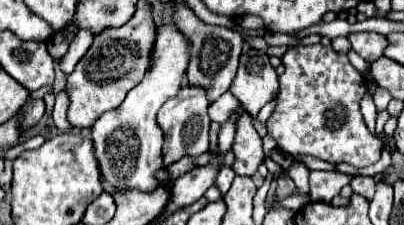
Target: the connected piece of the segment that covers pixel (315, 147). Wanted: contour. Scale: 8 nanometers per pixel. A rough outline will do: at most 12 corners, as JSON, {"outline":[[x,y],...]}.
{"outline":[[319,42],[291,46],[267,130],[291,156],[357,168],[363,74]]}

